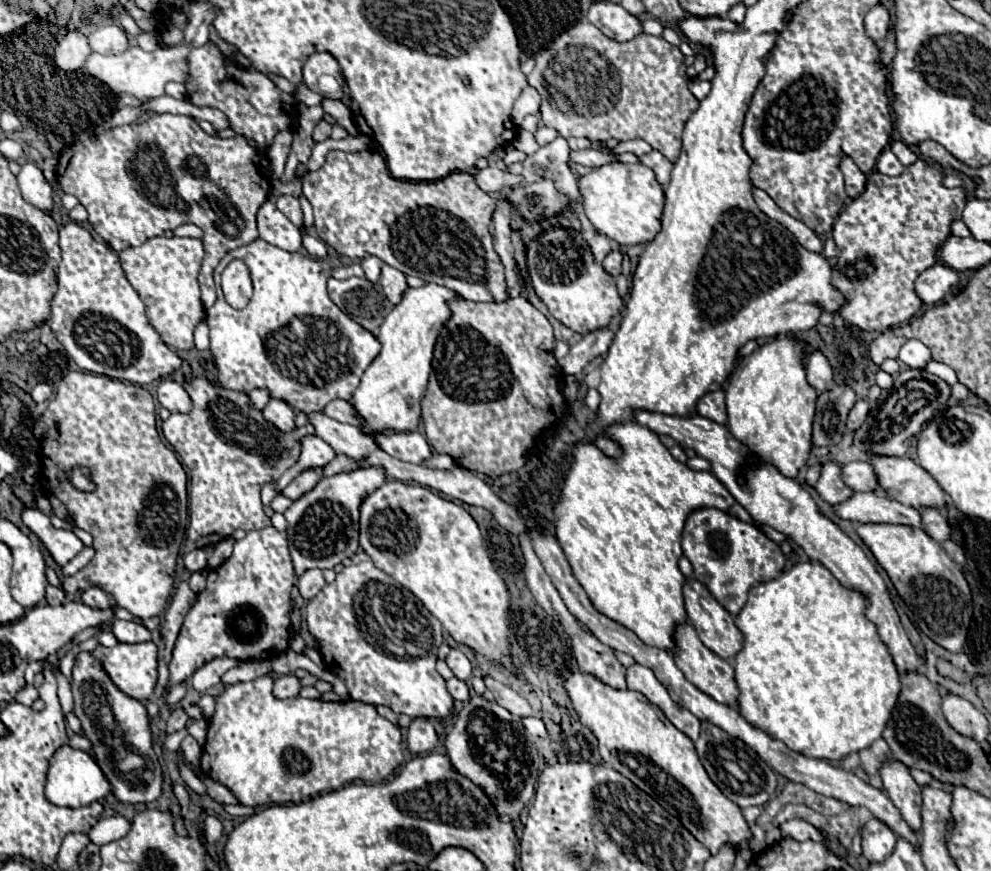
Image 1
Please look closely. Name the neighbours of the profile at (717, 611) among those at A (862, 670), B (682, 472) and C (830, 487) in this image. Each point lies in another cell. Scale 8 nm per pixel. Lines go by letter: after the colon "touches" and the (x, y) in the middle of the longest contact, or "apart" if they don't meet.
A: touches (742, 638)
B: touches (683, 600)
C: apart

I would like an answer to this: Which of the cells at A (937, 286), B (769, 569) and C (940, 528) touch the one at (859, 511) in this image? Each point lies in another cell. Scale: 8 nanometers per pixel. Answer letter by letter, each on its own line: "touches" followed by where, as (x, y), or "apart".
A: apart
B: apart
C: touches (921, 519)

